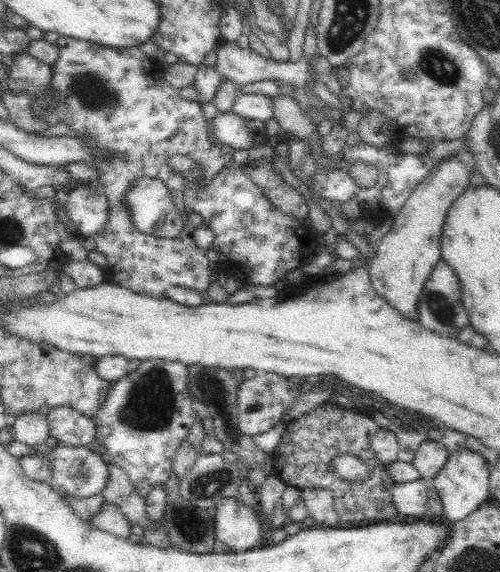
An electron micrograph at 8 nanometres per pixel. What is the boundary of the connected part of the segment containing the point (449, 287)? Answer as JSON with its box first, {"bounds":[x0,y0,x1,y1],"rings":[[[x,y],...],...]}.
{"bounds":[418,259,470,339],"rings":[[[440,259],[436,262],[434,270],[424,284],[422,294],[418,296],[418,320],[426,330],[454,339],[462,328],[470,326],[470,319],[463,305],[459,278],[445,260]]]}

